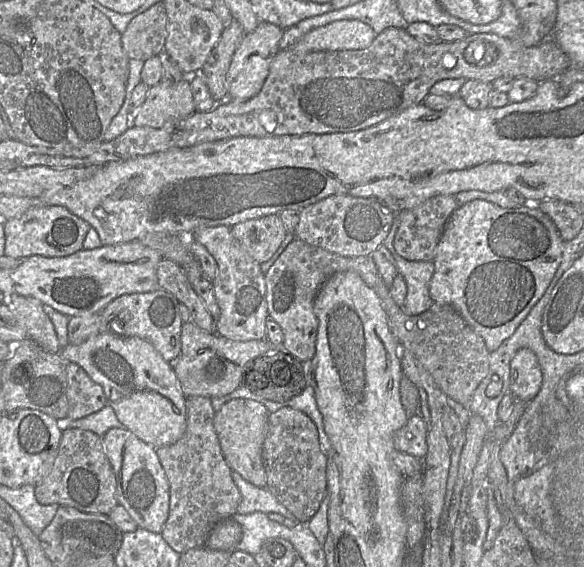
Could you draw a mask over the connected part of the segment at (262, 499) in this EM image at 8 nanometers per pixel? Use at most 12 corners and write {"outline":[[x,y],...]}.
{"outline":[[236,471],[241,494],[238,514],[279,513],[295,518],[266,487],[253,485]]}

